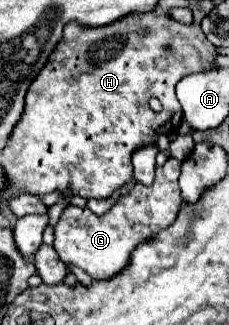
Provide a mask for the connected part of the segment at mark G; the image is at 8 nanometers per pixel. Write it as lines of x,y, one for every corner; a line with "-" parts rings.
167,159
163,167
155,169
155,181
151,187
135,183
133,189
121,195
117,203
103,215
95,215
87,207
69,205
55,225
53,247
59,253
61,261
83,269
95,281
105,281
121,273
129,265
131,253
139,243
155,237
159,231
167,229
175,221
183,203
177,187
179,173
181,161

